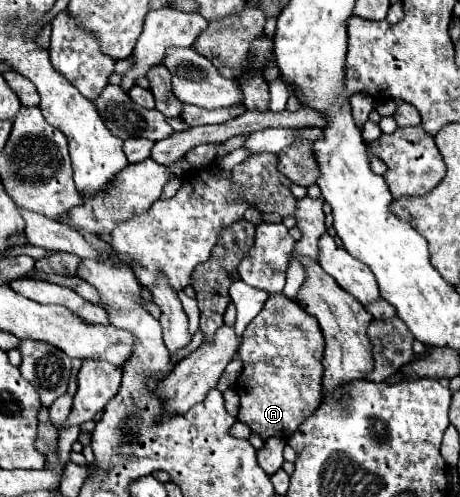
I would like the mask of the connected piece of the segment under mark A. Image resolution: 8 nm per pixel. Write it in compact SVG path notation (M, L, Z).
M283 293L271 295L265 307L261 309L261 313L247 325L239 347L243 371L235 381L235 391L241 395L241 407L237 419L249 425L251 431L259 435L263 441L273 436L287 441L289 436L301 427L301 423L319 409L323 401L323 391L321 391L323 347L325 339L321 335L317 319L311 317L299 303L287 299Z

